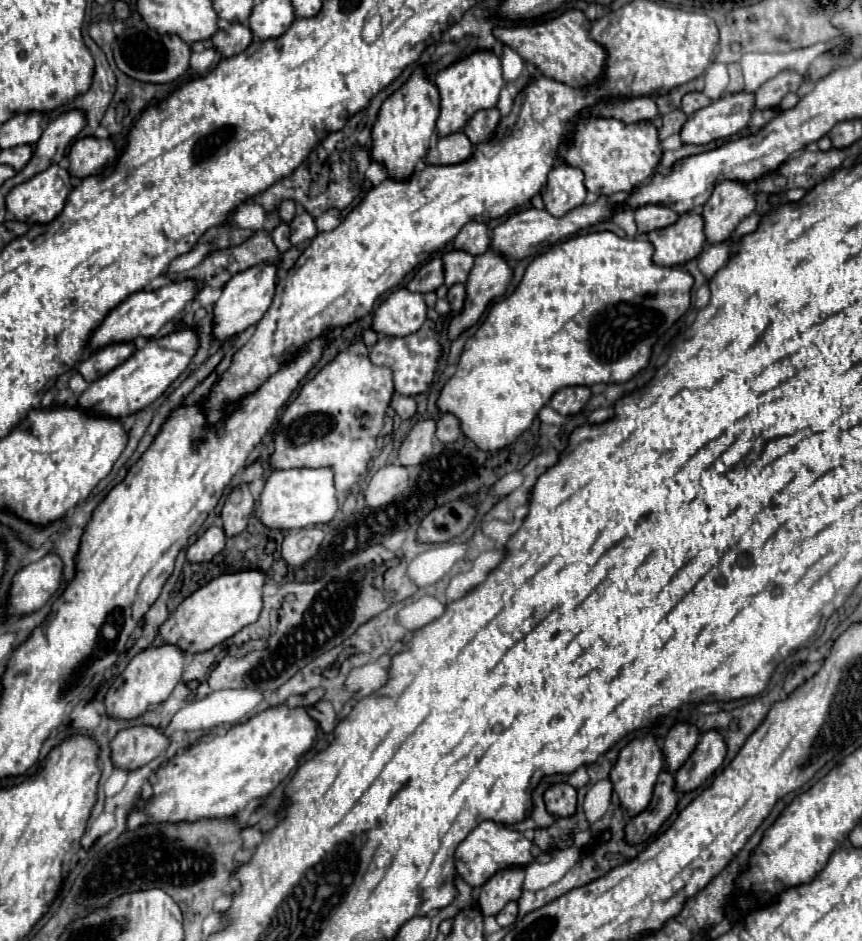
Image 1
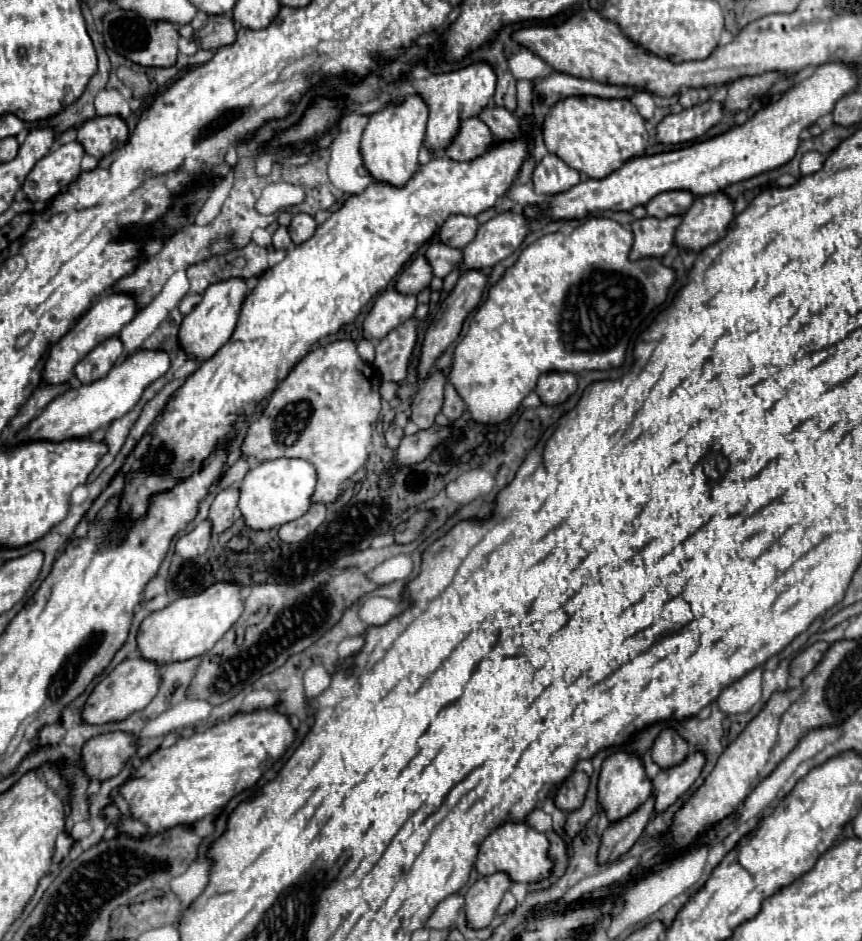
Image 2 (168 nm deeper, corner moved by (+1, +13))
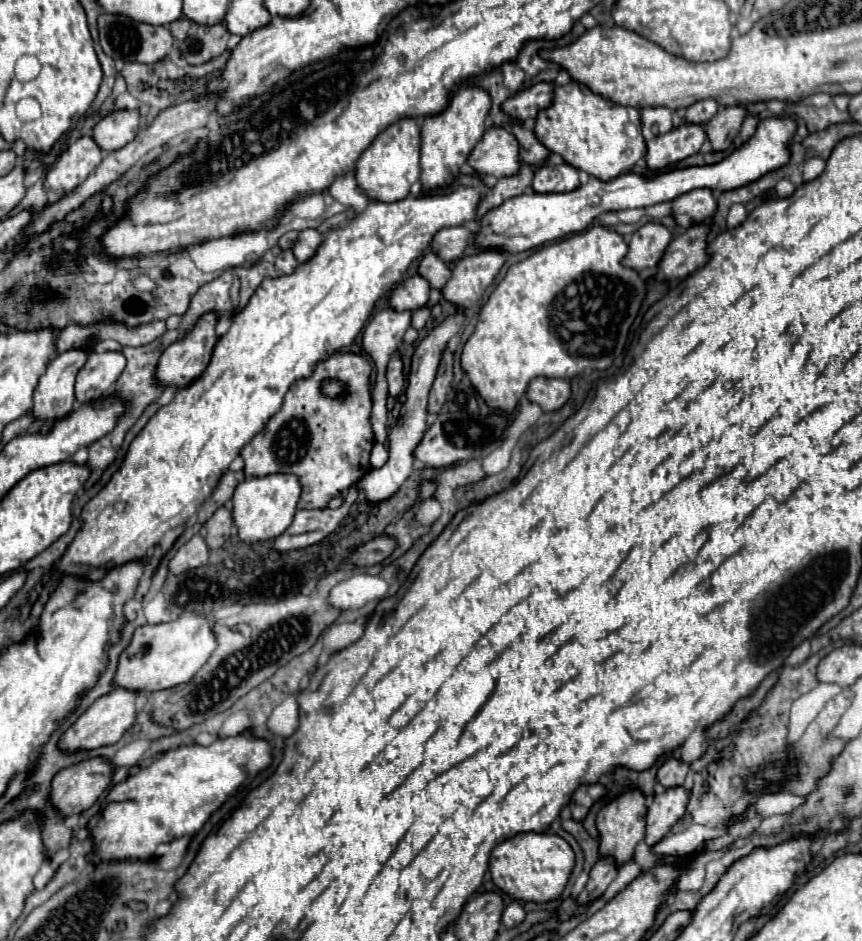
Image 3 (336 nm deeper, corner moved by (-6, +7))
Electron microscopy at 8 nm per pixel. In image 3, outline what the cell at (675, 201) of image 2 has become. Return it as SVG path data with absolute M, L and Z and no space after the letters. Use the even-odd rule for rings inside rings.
M693 189L673 201L673 217L681 229L709 221L717 211L717 199L711 189Z

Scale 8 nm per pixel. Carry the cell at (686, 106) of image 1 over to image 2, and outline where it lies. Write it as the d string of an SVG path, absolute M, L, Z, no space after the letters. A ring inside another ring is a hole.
M686 87L680 91L680 103L682 107L692 107L692 105L698 105L698 103L704 103L710 99L710 93L708 93L708 87L698 87L698 89L692 89L692 87Z

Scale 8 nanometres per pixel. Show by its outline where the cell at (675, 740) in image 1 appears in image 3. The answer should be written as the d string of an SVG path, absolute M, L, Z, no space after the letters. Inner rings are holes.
M667 759L657 771L657 781L667 789L679 787L683 785L687 773L689 773L689 765L681 763L679 759Z

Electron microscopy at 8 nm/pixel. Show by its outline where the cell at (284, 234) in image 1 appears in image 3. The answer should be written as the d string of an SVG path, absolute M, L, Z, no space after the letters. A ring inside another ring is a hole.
M281 251L281 253L279 253L279 257L275 259L275 267L277 267L283 275L293 273L297 265L299 265L299 263L297 263L297 259L293 257L293 253L291 253L291 251Z

